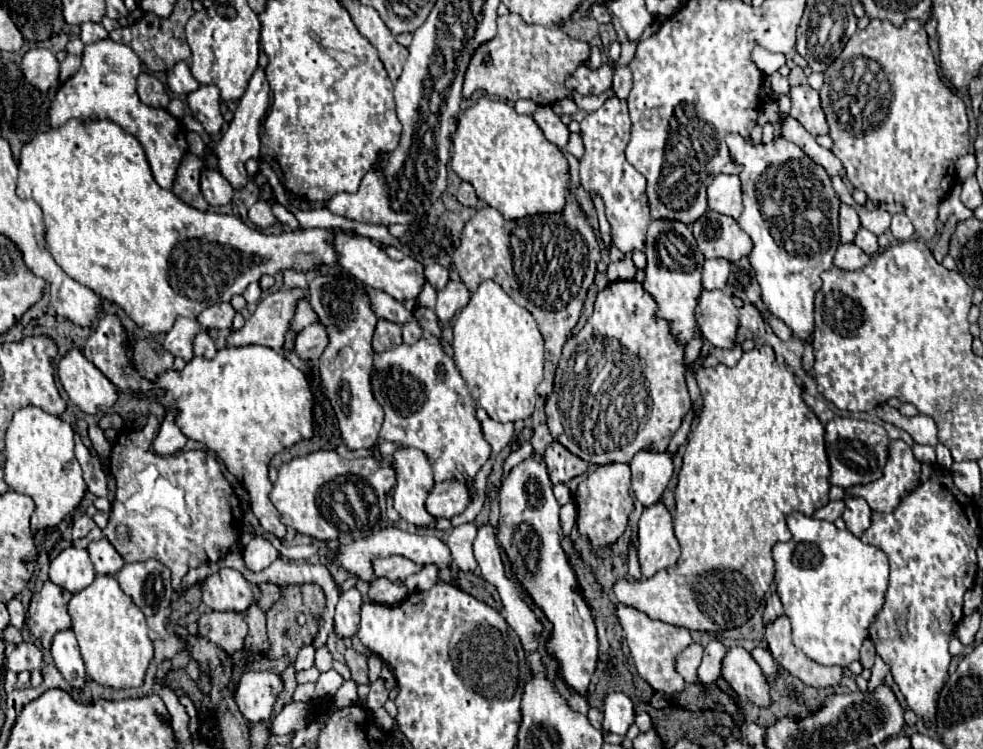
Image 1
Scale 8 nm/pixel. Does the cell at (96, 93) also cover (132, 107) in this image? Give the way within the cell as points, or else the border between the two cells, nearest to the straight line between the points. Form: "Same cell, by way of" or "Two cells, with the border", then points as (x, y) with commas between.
Same cell, by way of (116, 96)

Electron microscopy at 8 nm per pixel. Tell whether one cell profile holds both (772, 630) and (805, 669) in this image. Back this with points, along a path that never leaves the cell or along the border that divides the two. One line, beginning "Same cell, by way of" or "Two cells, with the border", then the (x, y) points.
Same cell, by way of (790, 653)

